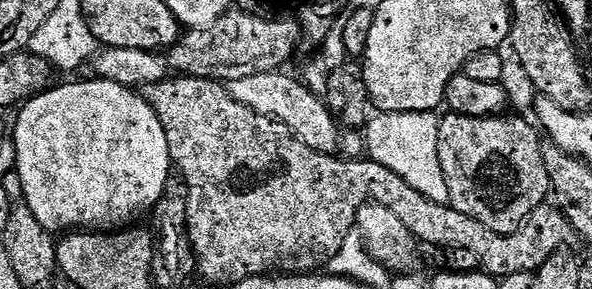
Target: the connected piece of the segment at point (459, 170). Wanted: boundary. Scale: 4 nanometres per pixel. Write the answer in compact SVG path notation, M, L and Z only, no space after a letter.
M452 112L446 115L438 124L438 156L448 205L463 212L463 216L471 216L471 220L477 220L486 230L496 234L515 232L535 208L546 205L551 194L543 146L537 143L538 131L533 131L521 118L468 118Z

